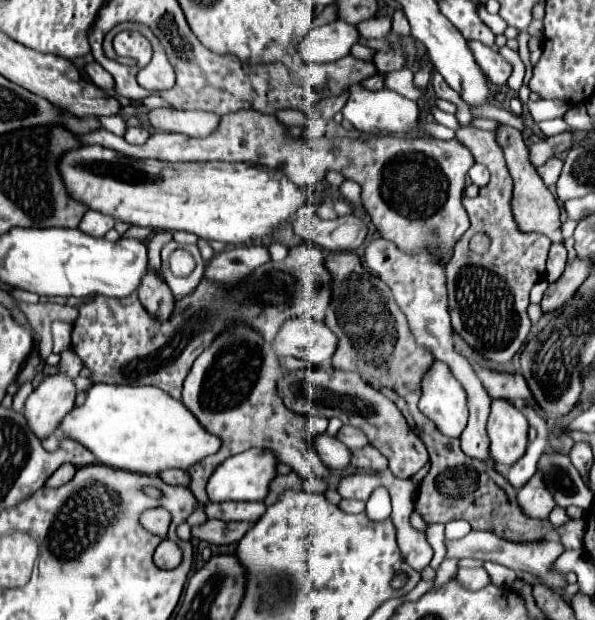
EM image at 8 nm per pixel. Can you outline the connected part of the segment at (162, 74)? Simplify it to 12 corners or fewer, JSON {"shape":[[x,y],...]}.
{"shape":[[158,38],[138,84],[152,92],[174,86],[174,68]]}

